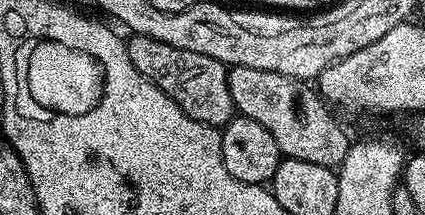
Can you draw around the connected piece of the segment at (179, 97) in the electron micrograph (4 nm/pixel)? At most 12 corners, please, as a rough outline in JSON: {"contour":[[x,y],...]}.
{"contour":[[131,34],[133,68],[190,118],[231,121],[223,63]]}

